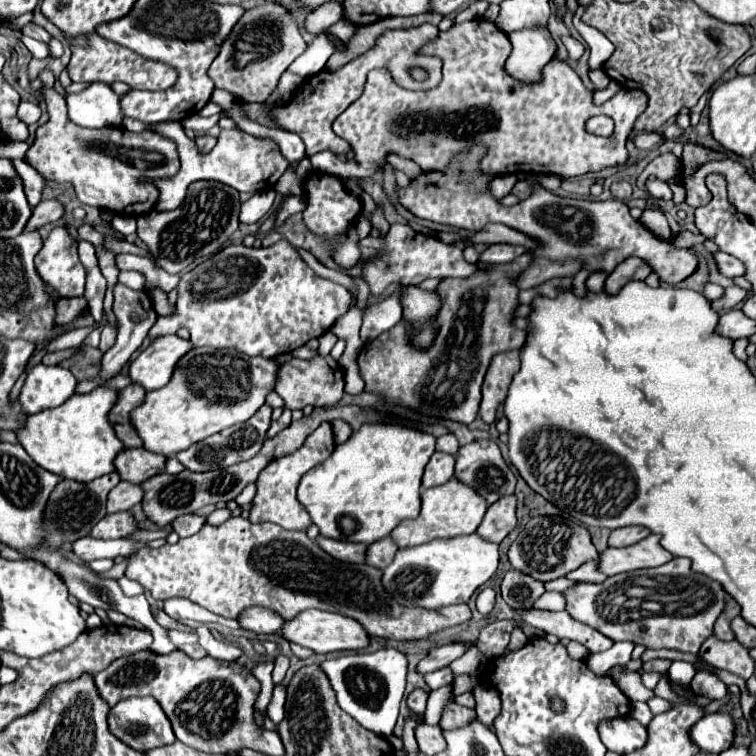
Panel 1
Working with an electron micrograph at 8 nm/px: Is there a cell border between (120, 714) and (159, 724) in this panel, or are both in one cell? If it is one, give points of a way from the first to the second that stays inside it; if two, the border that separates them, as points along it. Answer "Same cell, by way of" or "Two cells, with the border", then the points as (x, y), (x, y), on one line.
Same cell, by way of (141, 705)

